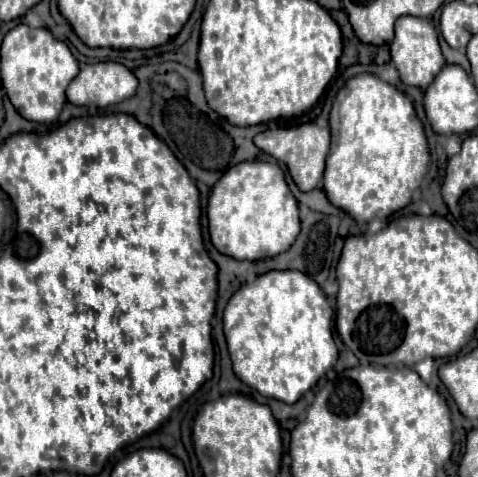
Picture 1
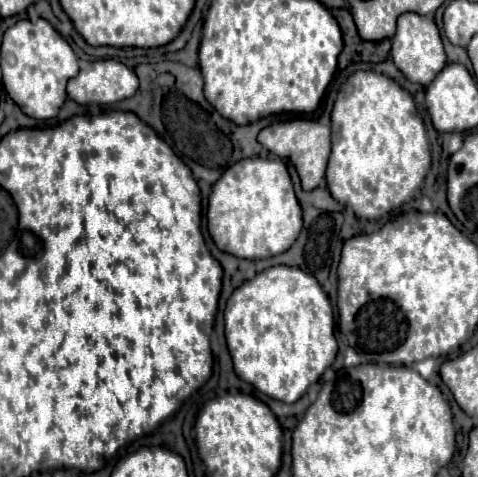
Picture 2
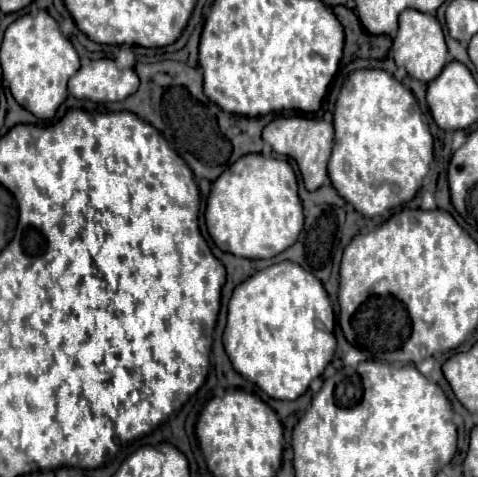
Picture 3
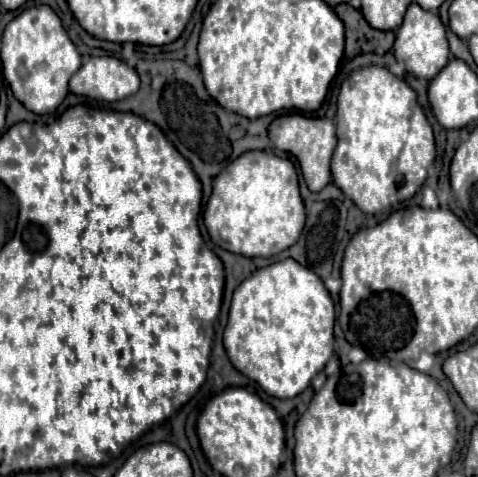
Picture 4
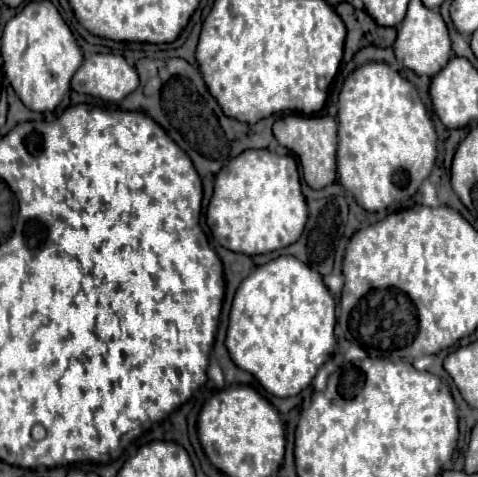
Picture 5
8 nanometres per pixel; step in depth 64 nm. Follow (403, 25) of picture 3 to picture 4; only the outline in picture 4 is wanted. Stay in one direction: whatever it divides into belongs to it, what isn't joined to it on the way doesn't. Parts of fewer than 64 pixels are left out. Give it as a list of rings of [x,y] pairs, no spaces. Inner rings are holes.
[[[410,4],[404,22],[396,32],[396,42],[394,42],[394,58],[406,64],[406,70],[414,74],[416,78],[426,78],[432,80],[448,62],[450,50],[448,50],[448,40],[446,40],[446,30],[434,12],[422,10],[418,4]]]

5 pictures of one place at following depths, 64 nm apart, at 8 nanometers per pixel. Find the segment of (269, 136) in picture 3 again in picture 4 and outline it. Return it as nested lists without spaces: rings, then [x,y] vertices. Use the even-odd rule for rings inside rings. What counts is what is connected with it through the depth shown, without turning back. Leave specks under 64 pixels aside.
[[[286,114],[272,120],[268,126],[268,138],[274,142],[278,150],[290,152],[298,158],[302,176],[310,192],[322,190],[330,182],[330,158],[336,148],[336,128],[334,122],[328,118],[306,118],[300,114]]]

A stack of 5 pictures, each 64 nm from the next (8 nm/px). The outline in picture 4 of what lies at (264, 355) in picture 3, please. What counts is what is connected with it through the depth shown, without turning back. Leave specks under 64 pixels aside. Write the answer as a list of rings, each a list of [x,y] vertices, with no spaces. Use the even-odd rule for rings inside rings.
[[[292,258],[274,262],[256,270],[236,290],[230,306],[230,318],[224,330],[224,348],[238,372],[254,380],[266,394],[276,398],[294,398],[302,394],[310,380],[326,366],[334,352],[334,304],[324,282]]]

